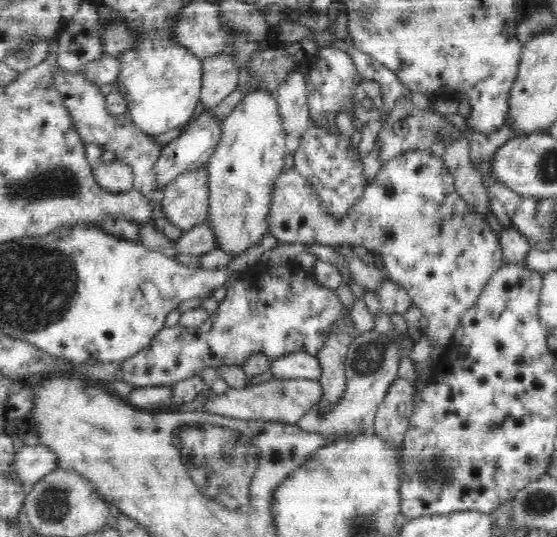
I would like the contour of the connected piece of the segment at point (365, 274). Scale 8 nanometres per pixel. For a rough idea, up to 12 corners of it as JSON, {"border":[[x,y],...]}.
{"border":[[338,246],[351,280],[375,291],[389,280],[381,262],[364,264],[351,247]]}

